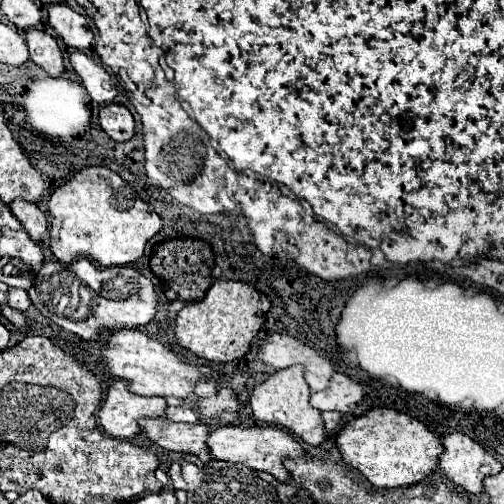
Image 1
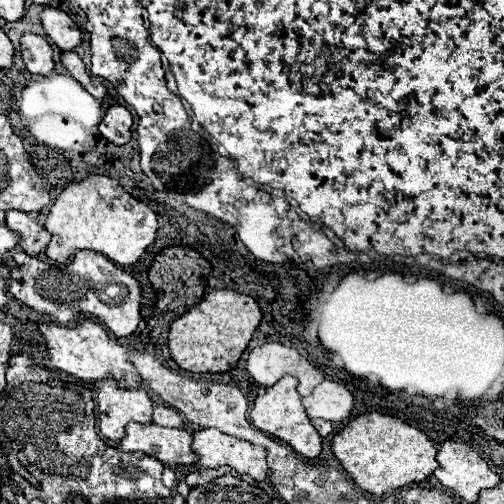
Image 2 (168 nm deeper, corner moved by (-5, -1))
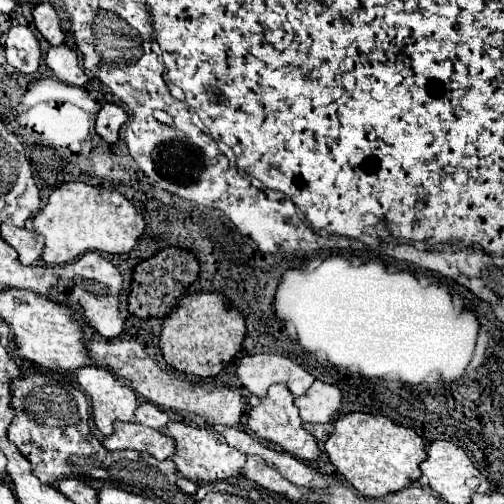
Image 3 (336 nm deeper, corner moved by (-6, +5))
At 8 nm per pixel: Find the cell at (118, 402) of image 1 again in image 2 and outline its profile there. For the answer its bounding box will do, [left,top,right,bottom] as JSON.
[97,380,153,442]

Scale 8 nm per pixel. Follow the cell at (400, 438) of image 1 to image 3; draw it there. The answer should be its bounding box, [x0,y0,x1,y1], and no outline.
[326,412,426,498]

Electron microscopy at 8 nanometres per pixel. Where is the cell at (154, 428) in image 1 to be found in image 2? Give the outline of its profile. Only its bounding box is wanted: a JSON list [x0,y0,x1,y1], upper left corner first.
[115,422,197,466]

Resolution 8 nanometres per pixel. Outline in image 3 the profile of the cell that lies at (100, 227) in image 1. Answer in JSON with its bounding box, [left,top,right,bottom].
[34,182,146,266]

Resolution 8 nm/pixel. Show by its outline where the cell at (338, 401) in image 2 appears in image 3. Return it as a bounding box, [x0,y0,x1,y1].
[294,380,342,422]

